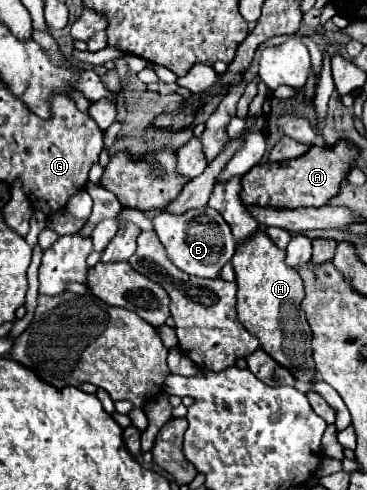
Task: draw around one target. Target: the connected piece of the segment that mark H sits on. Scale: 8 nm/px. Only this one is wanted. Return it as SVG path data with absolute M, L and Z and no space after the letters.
M259 230L237 246L231 260L237 274L237 314L241 324L259 340L259 346L283 368L295 374L295 380L311 384L317 380L315 362L311 366L311 328L301 310L305 296L301 276L285 264L285 252Z

